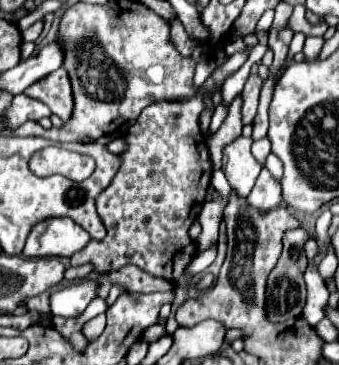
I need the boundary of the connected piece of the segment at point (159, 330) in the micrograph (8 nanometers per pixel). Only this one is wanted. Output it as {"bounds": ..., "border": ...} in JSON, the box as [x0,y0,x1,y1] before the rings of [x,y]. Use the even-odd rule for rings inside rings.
{"bounds":[143,324,166,344],"border":[[[155,324],[143,333],[143,339],[151,344],[166,334],[165,324]]]}

